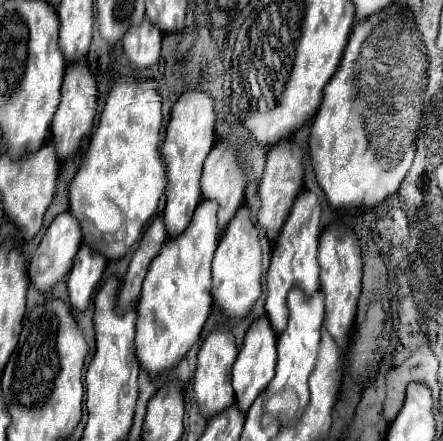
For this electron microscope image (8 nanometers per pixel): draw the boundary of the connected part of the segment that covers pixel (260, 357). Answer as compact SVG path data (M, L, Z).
M262 316L254 320L252 326L248 328L238 360L234 362L234 370L232 370L232 388L236 394L236 404L242 414L246 414L252 402L258 398L258 394L266 390L266 386L274 378L274 368L276 368L276 332L272 330L268 318Z

